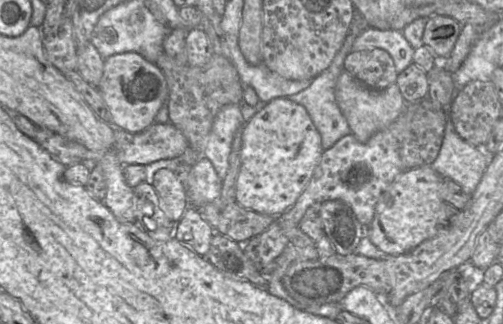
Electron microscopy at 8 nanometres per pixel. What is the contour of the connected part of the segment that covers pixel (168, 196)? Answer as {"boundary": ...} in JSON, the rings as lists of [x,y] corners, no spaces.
{"boundary":[[[161,168],[155,172],[151,185],[159,196],[166,216],[176,225],[190,206],[184,183],[175,171]]]}

